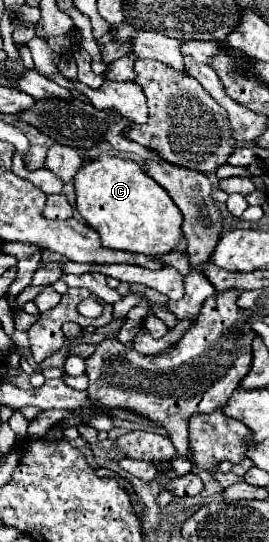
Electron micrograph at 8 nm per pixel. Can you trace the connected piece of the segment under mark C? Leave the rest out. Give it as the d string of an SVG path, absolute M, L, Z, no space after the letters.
M100 155L78 169L74 187L78 213L98 231L104 247L142 255L164 255L178 249L182 241L182 213L142 165L122 157Z

